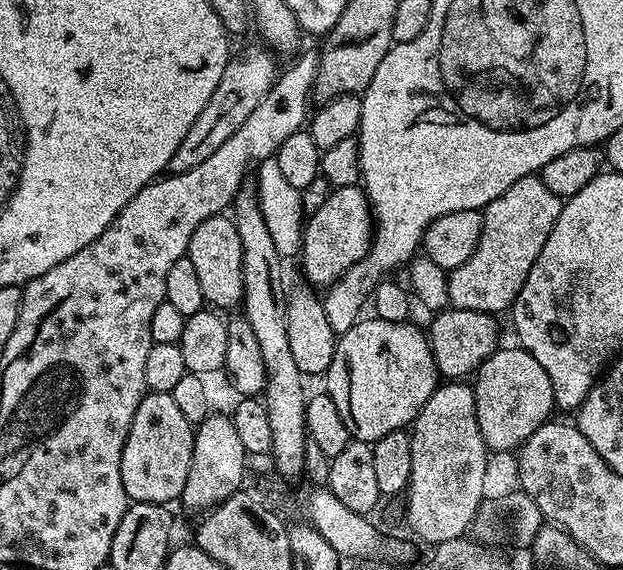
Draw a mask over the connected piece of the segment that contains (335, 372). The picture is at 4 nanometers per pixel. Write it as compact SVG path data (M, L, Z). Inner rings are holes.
M375 318L360 320L353 328L339 333L326 379L326 395L332 399L334 406L338 406L338 414L346 417L351 435L355 439L369 442L374 442L391 432L407 429L420 413L420 407L438 387L436 363L425 333L421 329L419 332L412 322L398 324Z

